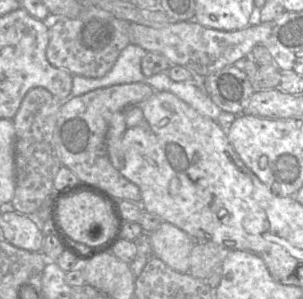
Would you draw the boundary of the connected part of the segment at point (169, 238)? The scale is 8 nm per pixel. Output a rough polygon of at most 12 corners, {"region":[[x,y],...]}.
{"region":[[163,221],[149,234],[153,256],[189,272],[193,240]]}

